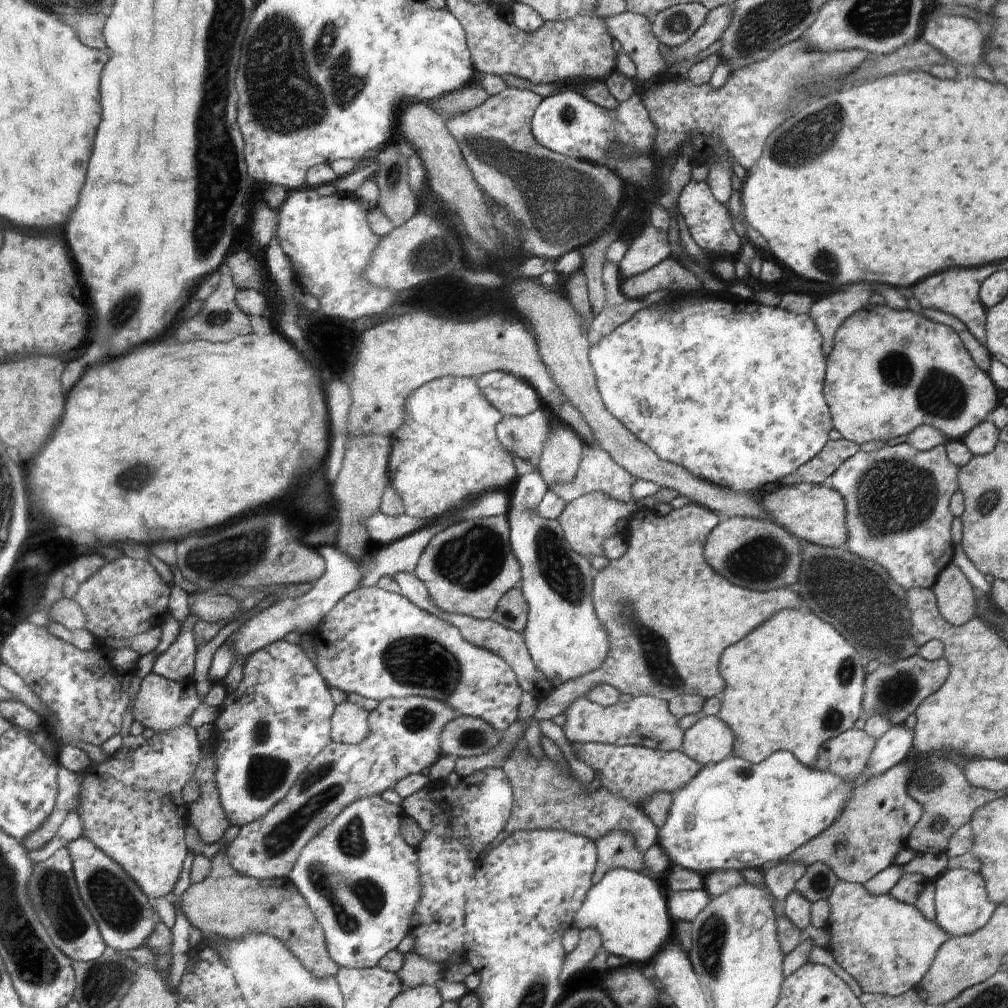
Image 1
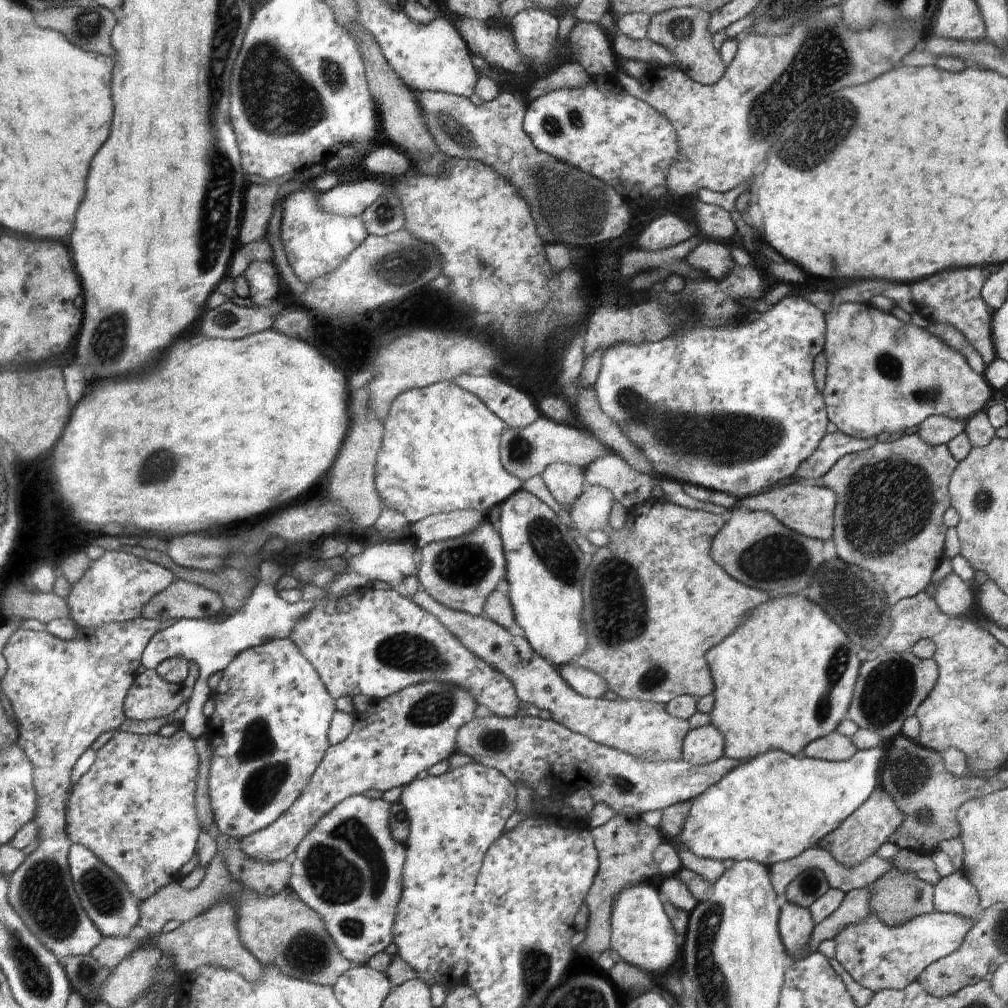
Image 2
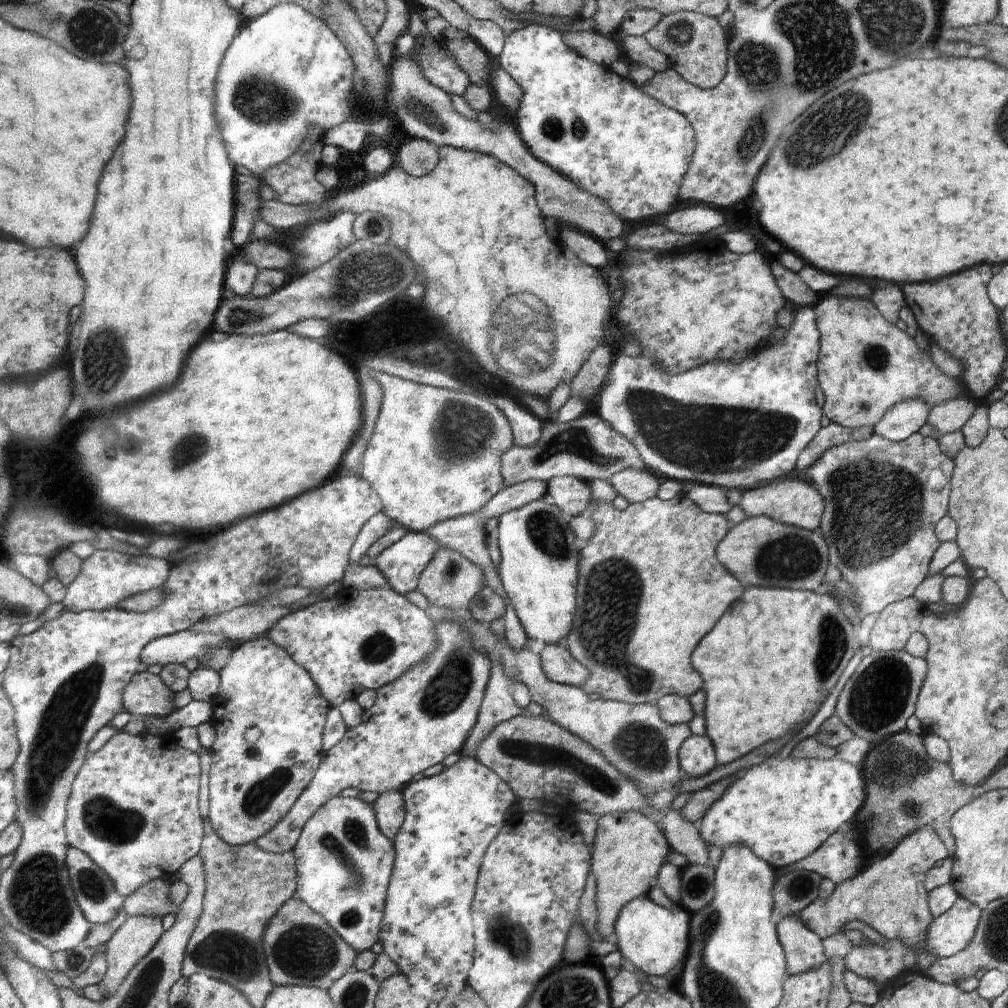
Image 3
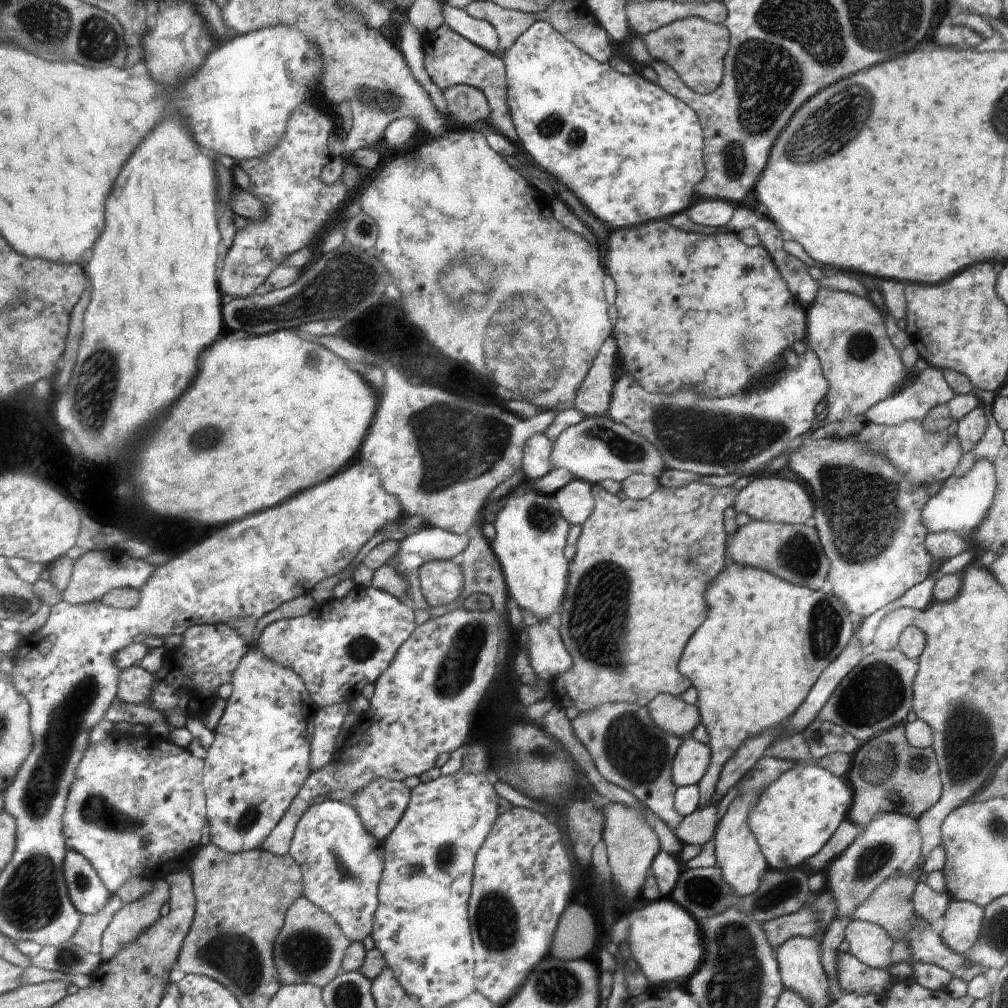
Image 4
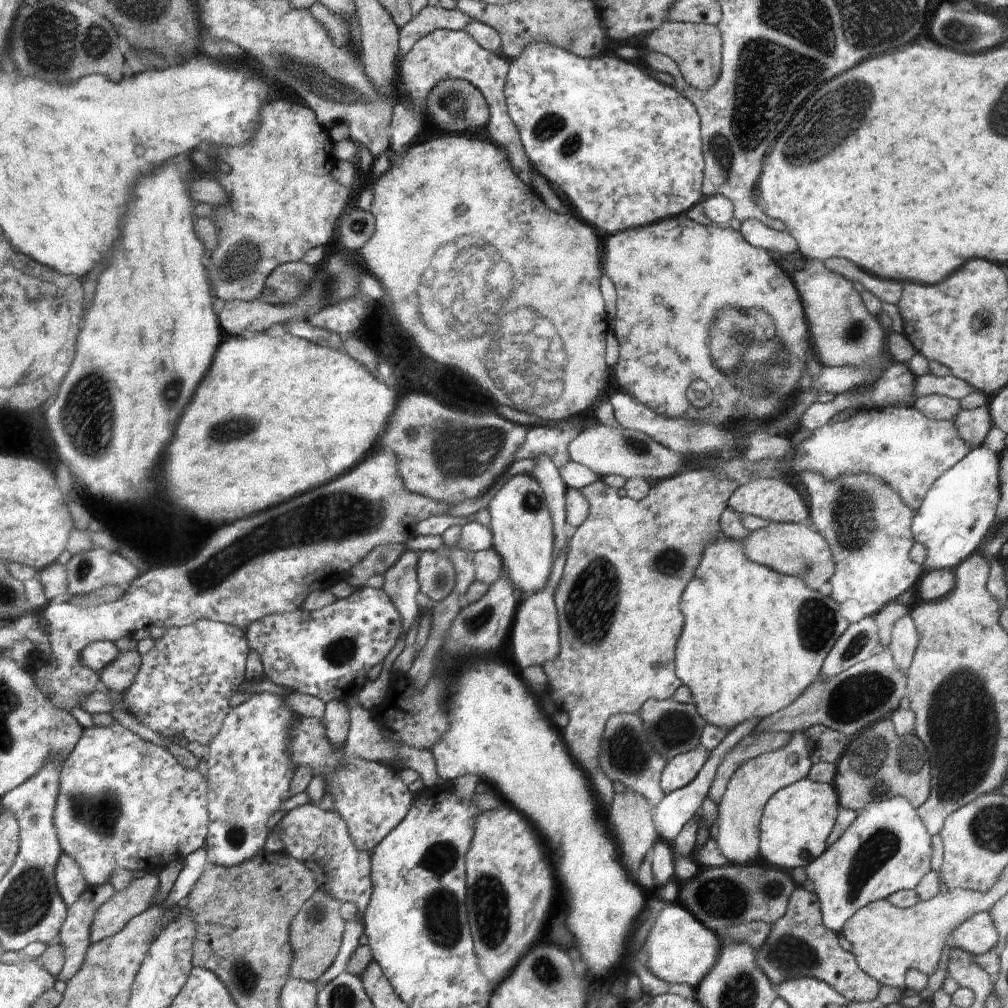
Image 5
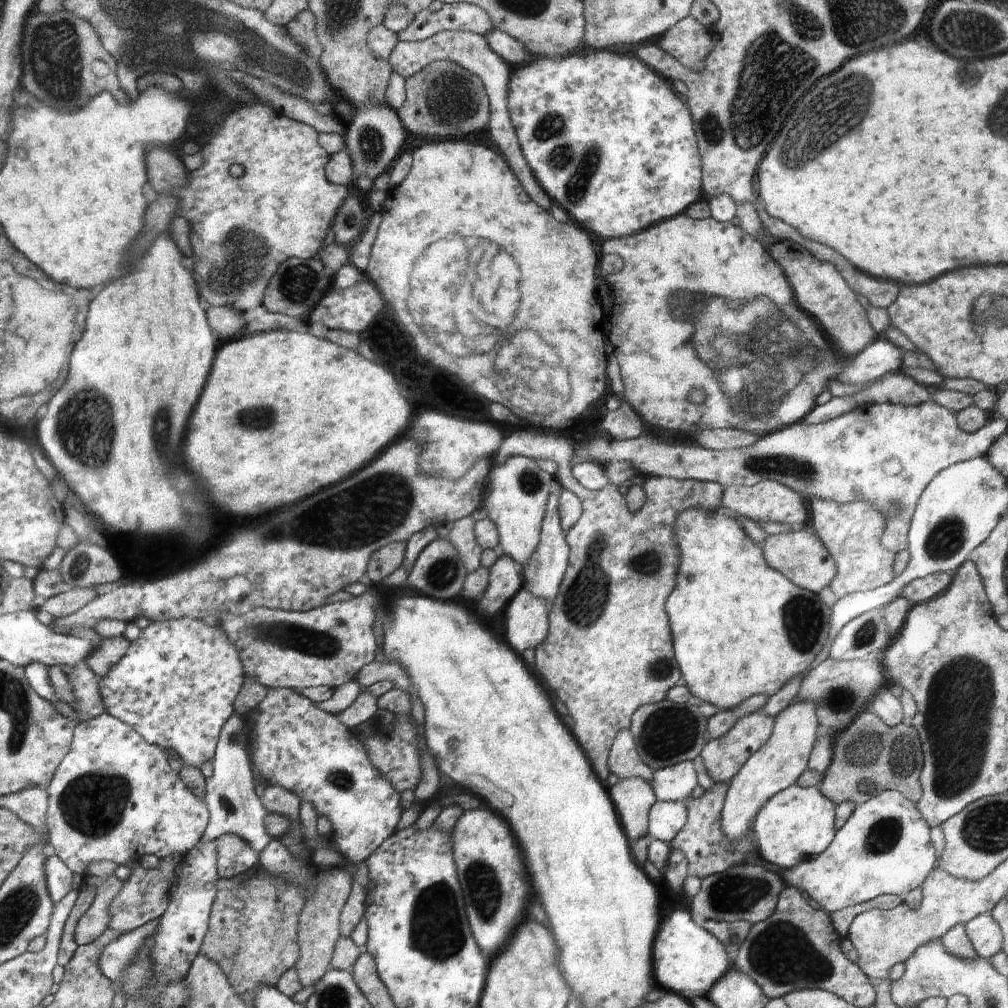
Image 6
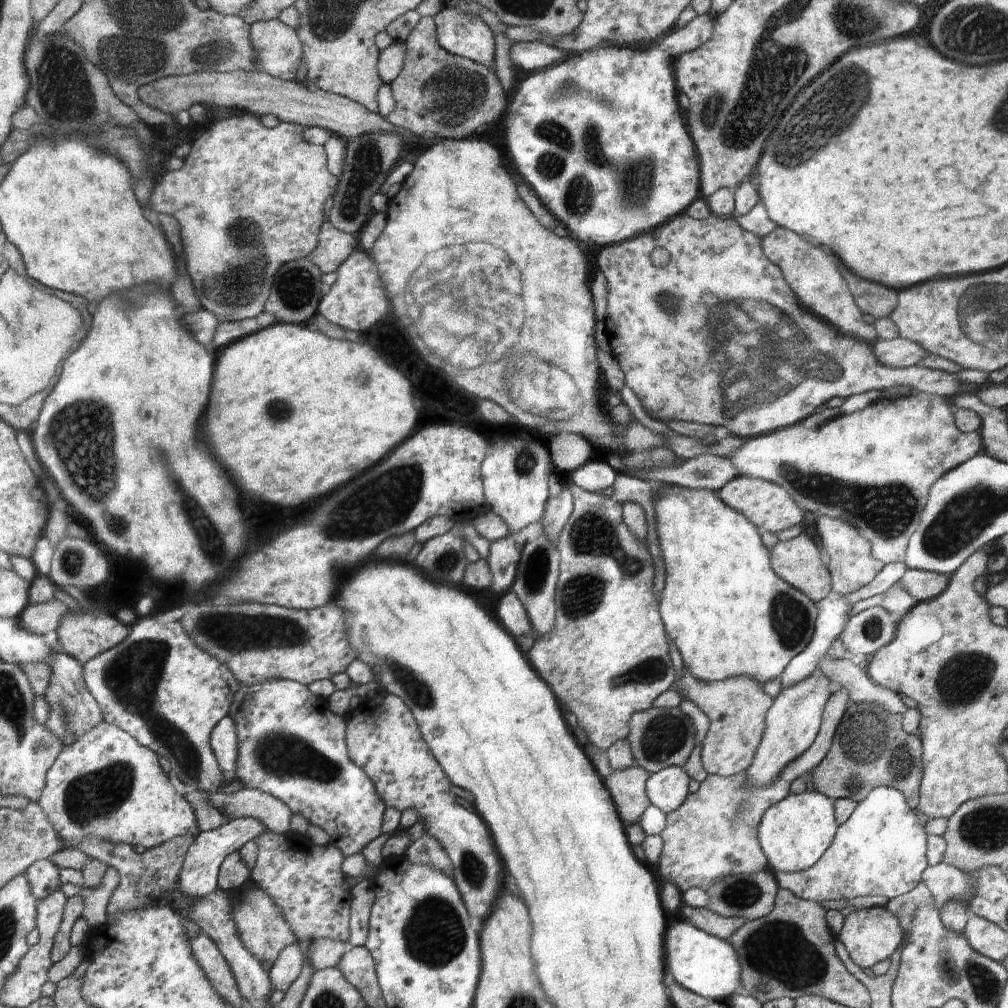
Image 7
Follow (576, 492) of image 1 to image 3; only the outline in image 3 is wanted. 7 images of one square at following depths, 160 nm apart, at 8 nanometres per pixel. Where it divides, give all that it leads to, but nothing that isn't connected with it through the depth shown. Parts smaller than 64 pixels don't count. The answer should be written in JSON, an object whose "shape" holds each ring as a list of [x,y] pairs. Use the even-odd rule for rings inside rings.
{"shape":[[[627,468],[617,472],[607,480],[617,492],[624,496],[629,503],[641,503],[656,497],[660,484],[649,470]]]}

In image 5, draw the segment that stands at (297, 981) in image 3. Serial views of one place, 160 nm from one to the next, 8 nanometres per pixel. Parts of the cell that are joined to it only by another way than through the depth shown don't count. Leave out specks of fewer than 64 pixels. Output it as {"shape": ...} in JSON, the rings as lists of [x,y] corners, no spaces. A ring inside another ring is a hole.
{"shape":[[[317,889],[294,916],[290,927],[293,959],[289,976],[315,983],[332,966],[341,948],[346,921],[340,915],[343,902],[329,892]]]}

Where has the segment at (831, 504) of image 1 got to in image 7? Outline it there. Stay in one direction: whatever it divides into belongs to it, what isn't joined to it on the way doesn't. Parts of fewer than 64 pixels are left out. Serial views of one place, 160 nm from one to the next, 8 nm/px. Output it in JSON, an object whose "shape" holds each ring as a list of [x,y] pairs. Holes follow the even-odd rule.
{"shape":[[[738,475],[719,490],[719,496],[727,505],[730,505],[730,508],[741,512],[749,520],[754,520],[754,524],[758,524],[759,530],[771,533],[780,532],[780,530],[800,524],[804,518],[804,511],[797,501],[790,498],[789,492],[784,490],[781,485],[767,480]]]}

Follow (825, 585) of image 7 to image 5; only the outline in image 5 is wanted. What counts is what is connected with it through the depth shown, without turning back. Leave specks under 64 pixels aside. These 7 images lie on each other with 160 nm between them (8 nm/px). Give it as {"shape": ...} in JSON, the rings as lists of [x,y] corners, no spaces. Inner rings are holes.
{"shape":[[[770,523],[766,527],[749,532],[742,540],[746,556],[751,561],[766,565],[783,575],[798,577],[814,591],[818,591],[824,582],[833,578],[836,572],[833,551],[825,537],[814,526],[800,523]]]}

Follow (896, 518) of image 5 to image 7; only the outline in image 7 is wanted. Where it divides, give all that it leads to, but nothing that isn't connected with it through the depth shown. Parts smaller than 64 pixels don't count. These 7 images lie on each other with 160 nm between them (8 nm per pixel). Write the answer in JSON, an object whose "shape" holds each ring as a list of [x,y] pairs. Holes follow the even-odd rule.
{"shape":[[[818,515],[816,526],[820,534],[820,540],[822,540],[824,552],[828,556],[830,572],[833,572],[833,589],[836,596],[856,592],[862,586],[872,582],[878,572],[882,570],[884,565],[872,556],[872,545],[869,540],[866,540],[849,521]]]}

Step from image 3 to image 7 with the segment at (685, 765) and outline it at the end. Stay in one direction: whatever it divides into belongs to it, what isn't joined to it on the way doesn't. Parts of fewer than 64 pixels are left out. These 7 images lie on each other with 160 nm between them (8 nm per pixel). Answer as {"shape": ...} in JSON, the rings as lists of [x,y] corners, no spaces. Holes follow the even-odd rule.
{"shape":[[[667,766],[650,774],[648,786],[645,787],[650,804],[666,814],[676,811],[689,796],[690,780],[686,771],[677,766]]]}

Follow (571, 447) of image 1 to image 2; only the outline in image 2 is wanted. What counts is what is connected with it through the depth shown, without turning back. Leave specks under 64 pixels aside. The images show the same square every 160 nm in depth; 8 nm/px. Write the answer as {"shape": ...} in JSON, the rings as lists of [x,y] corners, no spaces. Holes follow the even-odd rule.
{"shape":[[[554,463],[542,474],[546,488],[561,505],[572,506],[586,489],[584,468],[575,464]]]}

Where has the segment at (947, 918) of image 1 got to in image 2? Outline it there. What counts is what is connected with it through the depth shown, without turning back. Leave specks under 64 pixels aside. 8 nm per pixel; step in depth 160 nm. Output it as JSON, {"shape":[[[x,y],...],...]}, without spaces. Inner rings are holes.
{"shape":[[[954,871],[947,877],[941,877],[938,882],[933,886],[933,904],[936,906],[938,913],[952,913],[962,916],[973,917],[976,912],[980,912],[980,897],[978,896],[977,889],[965,877],[964,873]]]}

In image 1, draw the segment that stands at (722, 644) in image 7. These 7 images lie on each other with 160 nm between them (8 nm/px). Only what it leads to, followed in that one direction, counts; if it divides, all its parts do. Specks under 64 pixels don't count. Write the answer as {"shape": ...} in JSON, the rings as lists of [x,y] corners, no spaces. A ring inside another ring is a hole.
{"shape":[[[803,608],[796,610],[782,610],[776,612],[774,616],[770,616],[770,620],[766,620],[764,624],[757,627],[752,633],[748,634],[744,640],[740,640],[738,644],[734,644],[734,648],[730,648],[730,652],[726,652],[726,656],[722,656],[722,678],[726,680],[726,694],[721,695],[722,708],[718,712],[718,717],[726,722],[733,729],[736,743],[734,744],[733,755],[749,761],[750,763],[760,763],[769,759],[774,752],[780,750],[792,753],[802,765],[812,768],[818,756],[818,750],[824,742],[833,739],[836,736],[842,735],[844,732],[854,729],[854,724],[858,721],[860,712],[864,710],[865,704],[865,680],[864,668],[860,662],[860,654],[856,648],[852,648],[830,624],[822,622],[816,614],[812,612],[802,612]]]}

